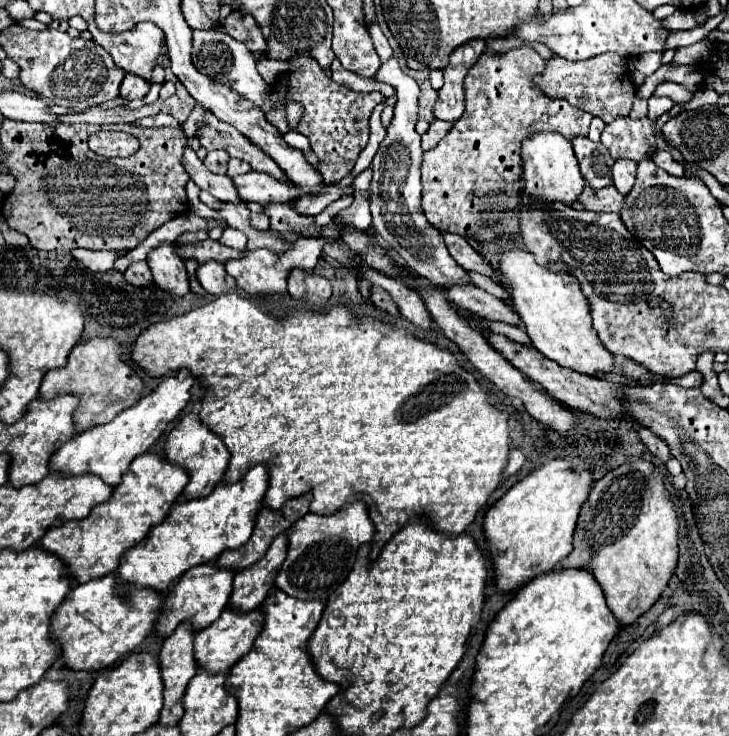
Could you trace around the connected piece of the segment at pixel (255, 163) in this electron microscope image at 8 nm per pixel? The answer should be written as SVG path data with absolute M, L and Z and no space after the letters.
M206 113L204 121L198 125L196 137L200 139L200 143L212 151L212 149L224 149L230 153L230 157L238 157L246 163L250 163L250 167L254 171L262 171L268 173L270 177L290 185L290 189L294 189L298 195L298 185L294 185L286 173L276 165L276 161L272 161L272 157L268 157L262 149L258 149L254 143L250 143L242 133L238 133L232 125L222 123L220 119L216 119L212 113Z

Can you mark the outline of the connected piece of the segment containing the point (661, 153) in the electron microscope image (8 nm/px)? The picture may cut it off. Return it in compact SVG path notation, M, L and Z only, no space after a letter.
M658 149L656 151L656 154L652 156L652 159L656 165L658 165L658 167L670 173L670 175L673 175L675 177L684 176L683 167L673 159L669 151Z

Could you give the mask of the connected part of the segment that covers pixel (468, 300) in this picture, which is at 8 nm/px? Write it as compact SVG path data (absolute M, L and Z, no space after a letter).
M458 283L450 285L444 289L446 297L450 303L454 303L462 311L470 311L480 315L482 319L492 319L492 321L502 321L510 325L520 325L518 315L510 305L504 301L496 299L494 295L486 293L484 289L476 287L474 283Z

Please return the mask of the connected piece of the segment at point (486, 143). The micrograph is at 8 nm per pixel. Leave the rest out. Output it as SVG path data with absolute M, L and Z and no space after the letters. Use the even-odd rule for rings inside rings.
M522 45L506 53L484 51L476 65L470 69L464 79L464 115L434 149L424 153L422 161L422 211L436 229L474 237L480 241L496 241L500 237L514 239L518 231L518 217L512 211L518 209L518 193L522 191L522 139L532 131L558 131L568 139L576 135L588 135L588 125L592 121L590 113L570 105L566 99L546 97L534 83L534 75L542 73L544 69L546 61L530 45ZM488 211L492 211L492 217L482 217Z

